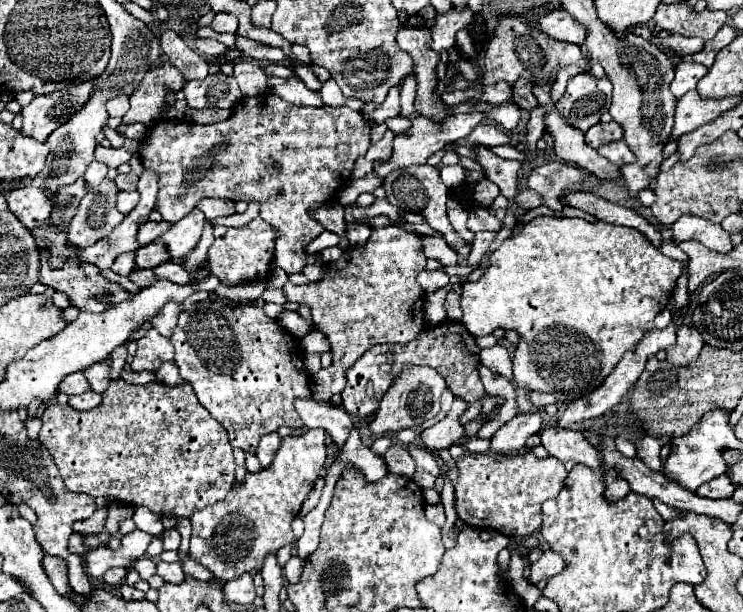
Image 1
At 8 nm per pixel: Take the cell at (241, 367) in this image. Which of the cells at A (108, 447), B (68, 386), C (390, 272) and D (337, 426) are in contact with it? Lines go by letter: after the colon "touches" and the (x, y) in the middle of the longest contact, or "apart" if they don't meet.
A: touches (211, 414)
B: apart
C: touches (309, 385)
D: touches (297, 411)

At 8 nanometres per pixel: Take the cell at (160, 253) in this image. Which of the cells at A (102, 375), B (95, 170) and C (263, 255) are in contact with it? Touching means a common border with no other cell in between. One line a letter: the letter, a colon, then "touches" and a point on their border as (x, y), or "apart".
A: apart
B: apart
C: apart

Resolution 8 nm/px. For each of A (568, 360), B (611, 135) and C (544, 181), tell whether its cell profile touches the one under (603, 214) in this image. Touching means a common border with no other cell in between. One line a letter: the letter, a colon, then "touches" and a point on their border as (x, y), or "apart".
A: touches (630, 227)
B: apart
C: touches (562, 196)

